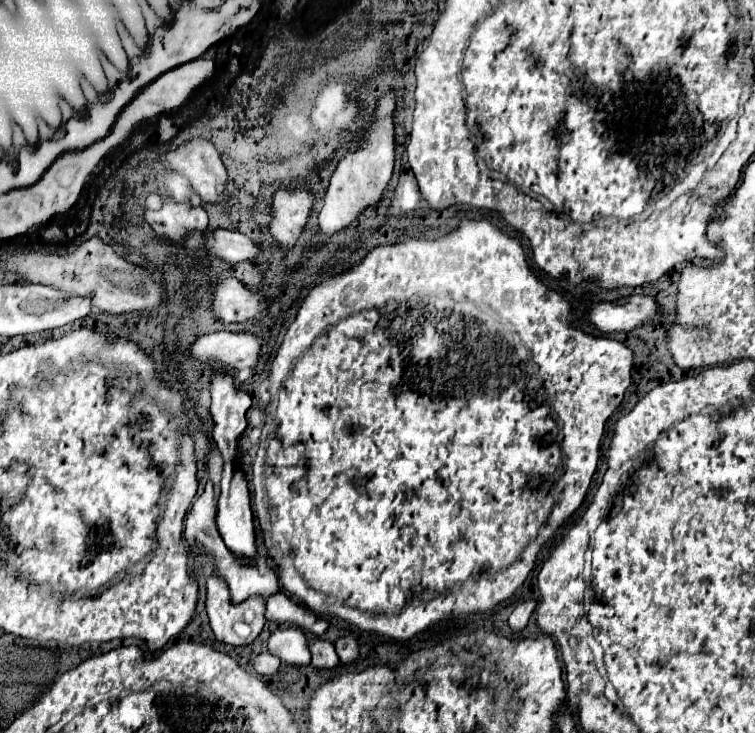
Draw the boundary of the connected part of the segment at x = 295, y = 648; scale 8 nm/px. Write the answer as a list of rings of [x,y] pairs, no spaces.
[[[280,628],[268,638],[268,652],[278,656],[286,664],[306,666],[310,664],[308,640],[300,628]]]

